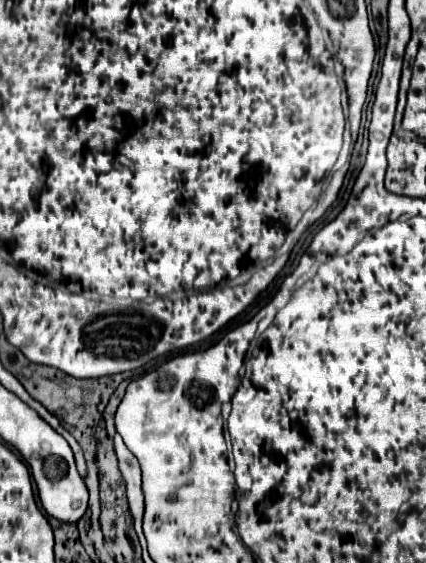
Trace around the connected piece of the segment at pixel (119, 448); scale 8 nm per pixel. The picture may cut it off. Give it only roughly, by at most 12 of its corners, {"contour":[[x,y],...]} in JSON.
{"contour":[[115,435],[119,469],[129,507],[141,537],[143,491],[137,457]]}

